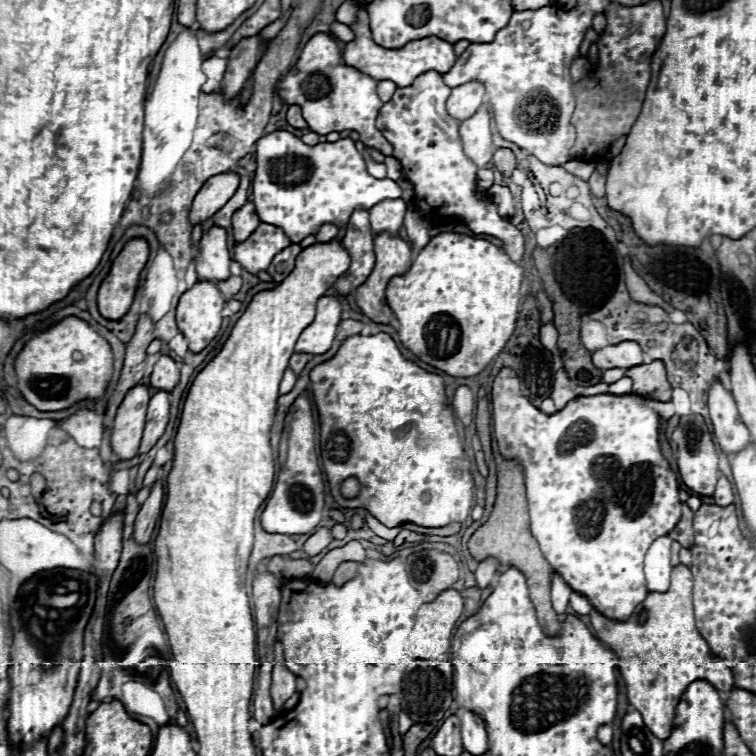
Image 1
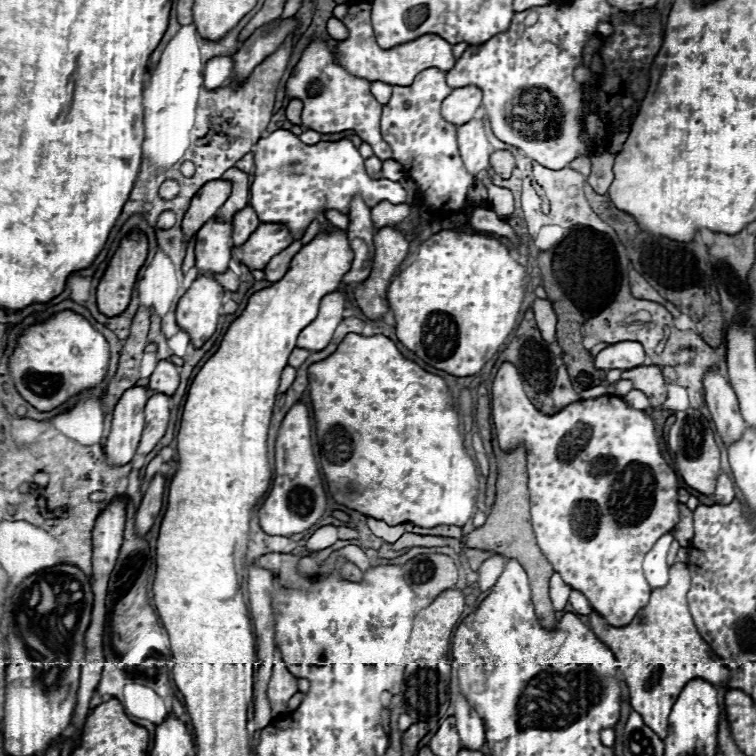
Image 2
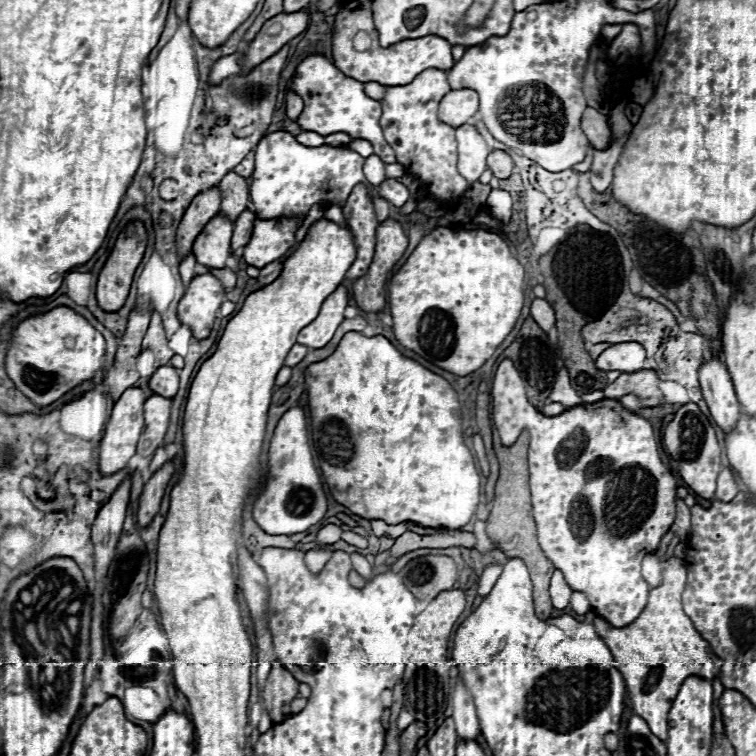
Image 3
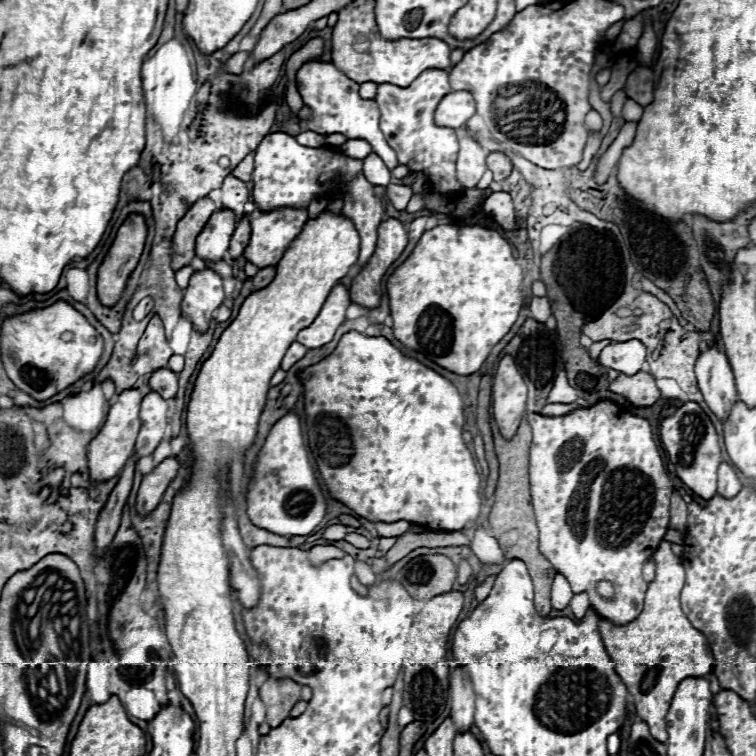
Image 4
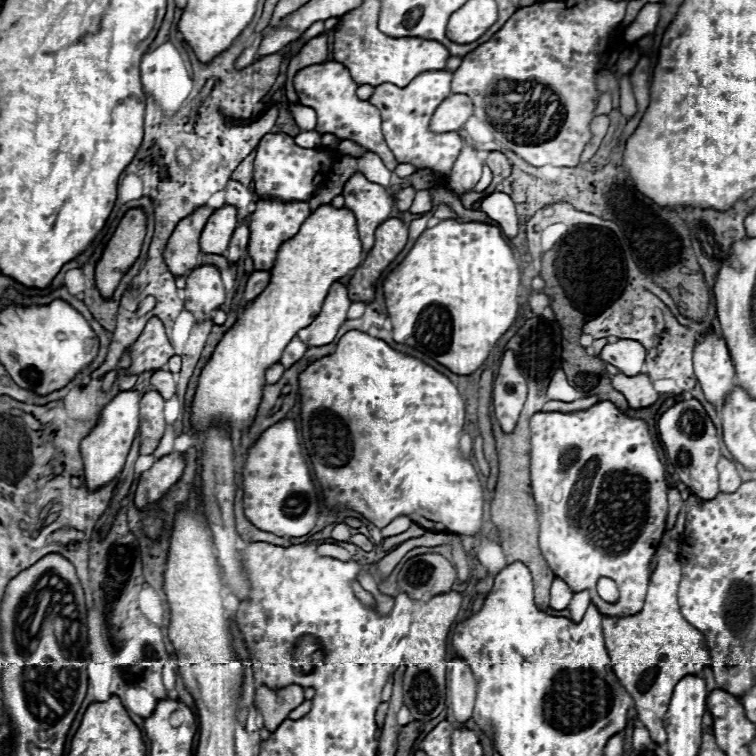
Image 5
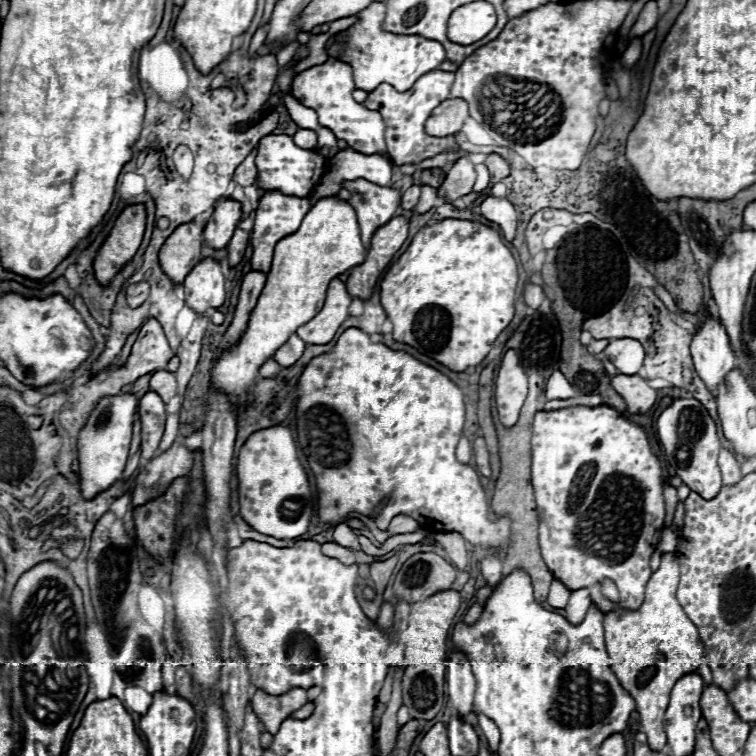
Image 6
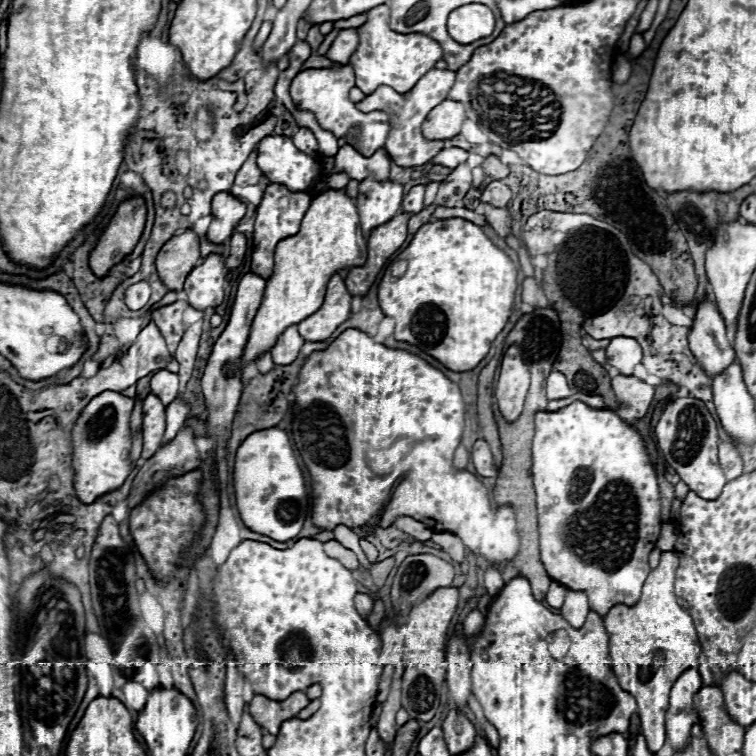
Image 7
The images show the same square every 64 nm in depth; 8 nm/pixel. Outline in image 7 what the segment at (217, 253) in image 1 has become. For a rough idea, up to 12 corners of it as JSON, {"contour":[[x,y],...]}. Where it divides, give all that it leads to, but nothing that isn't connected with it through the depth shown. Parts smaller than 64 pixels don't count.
{"contour":[[228,192],[212,200],[206,238],[222,244],[246,214],[246,206]]}

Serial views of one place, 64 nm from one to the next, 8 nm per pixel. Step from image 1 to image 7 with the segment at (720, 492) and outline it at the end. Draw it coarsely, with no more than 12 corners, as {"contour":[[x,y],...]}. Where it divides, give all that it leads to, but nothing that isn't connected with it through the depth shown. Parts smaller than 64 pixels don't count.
{"contour":[[720,442],[718,458],[728,480],[742,476],[734,442]]}

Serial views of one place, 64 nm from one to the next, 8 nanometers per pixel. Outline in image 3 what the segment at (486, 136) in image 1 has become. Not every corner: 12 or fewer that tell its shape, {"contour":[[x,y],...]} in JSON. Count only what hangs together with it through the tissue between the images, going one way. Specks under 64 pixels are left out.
{"contour":[[474,124],[456,128],[458,170],[472,184],[492,150]]}

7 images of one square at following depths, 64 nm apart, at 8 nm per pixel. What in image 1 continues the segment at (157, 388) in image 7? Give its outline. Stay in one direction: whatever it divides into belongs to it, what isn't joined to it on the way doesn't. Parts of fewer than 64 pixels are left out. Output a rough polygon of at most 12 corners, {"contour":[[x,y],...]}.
{"contour":[[168,354],[154,364],[150,386],[170,392],[180,370]]}

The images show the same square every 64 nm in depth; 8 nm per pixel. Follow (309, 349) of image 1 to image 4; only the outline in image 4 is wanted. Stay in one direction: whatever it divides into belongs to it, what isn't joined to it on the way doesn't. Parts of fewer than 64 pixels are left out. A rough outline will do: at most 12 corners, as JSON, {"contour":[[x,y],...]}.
{"contour":[[338,284],[318,318],[298,332],[306,348],[320,348],[346,320],[350,296]]}

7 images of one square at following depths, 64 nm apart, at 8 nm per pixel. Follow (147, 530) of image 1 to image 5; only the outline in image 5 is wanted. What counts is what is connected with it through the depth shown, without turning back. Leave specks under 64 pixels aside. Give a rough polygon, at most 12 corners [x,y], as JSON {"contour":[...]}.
{"contour":[[172,452],[140,476],[134,504],[156,504],[180,478],[184,458]]}

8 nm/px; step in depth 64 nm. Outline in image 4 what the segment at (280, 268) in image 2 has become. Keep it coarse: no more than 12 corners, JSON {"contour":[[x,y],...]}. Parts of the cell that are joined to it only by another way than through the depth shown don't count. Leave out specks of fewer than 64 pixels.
{"contour":[[276,266],[262,268],[252,278],[256,290],[266,288],[276,276]]}

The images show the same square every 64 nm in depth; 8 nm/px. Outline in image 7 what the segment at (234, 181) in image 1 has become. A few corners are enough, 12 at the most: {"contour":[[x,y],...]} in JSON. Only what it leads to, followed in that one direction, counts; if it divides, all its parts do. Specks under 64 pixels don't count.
{"contour":[[194,230],[172,236],[156,258],[168,290],[182,290],[200,260]]}

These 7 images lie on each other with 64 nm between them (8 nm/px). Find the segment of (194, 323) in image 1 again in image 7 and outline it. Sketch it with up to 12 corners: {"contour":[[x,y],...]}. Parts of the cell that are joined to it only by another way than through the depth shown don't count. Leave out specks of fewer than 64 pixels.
{"contour":[[206,256],[184,282],[196,310],[224,300],[224,258]]}

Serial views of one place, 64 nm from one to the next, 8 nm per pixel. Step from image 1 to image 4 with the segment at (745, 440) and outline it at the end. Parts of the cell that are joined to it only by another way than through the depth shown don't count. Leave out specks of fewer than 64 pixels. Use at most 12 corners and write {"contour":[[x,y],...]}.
{"contour":[[708,346],[696,378],[708,408],[722,422],[736,404],[726,354]]}

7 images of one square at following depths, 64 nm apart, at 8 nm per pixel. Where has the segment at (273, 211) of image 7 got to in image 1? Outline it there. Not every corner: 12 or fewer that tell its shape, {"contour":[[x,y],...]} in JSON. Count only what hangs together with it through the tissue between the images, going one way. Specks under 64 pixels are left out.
{"contour":[[272,224],[234,246],[250,274],[268,270],[290,238]]}

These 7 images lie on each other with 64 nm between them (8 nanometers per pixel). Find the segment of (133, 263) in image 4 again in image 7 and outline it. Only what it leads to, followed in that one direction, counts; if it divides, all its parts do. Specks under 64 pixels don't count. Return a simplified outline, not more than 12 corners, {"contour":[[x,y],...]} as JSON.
{"contour":[[140,196],[124,200],[90,254],[106,276],[138,244],[146,222]]}

